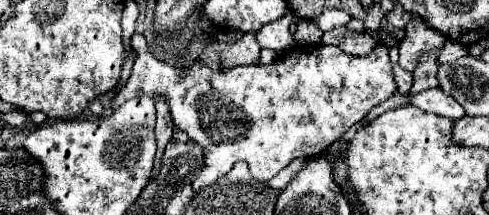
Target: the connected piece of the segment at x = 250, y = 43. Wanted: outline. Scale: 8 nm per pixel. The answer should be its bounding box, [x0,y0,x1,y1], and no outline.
[221,33,259,67]

